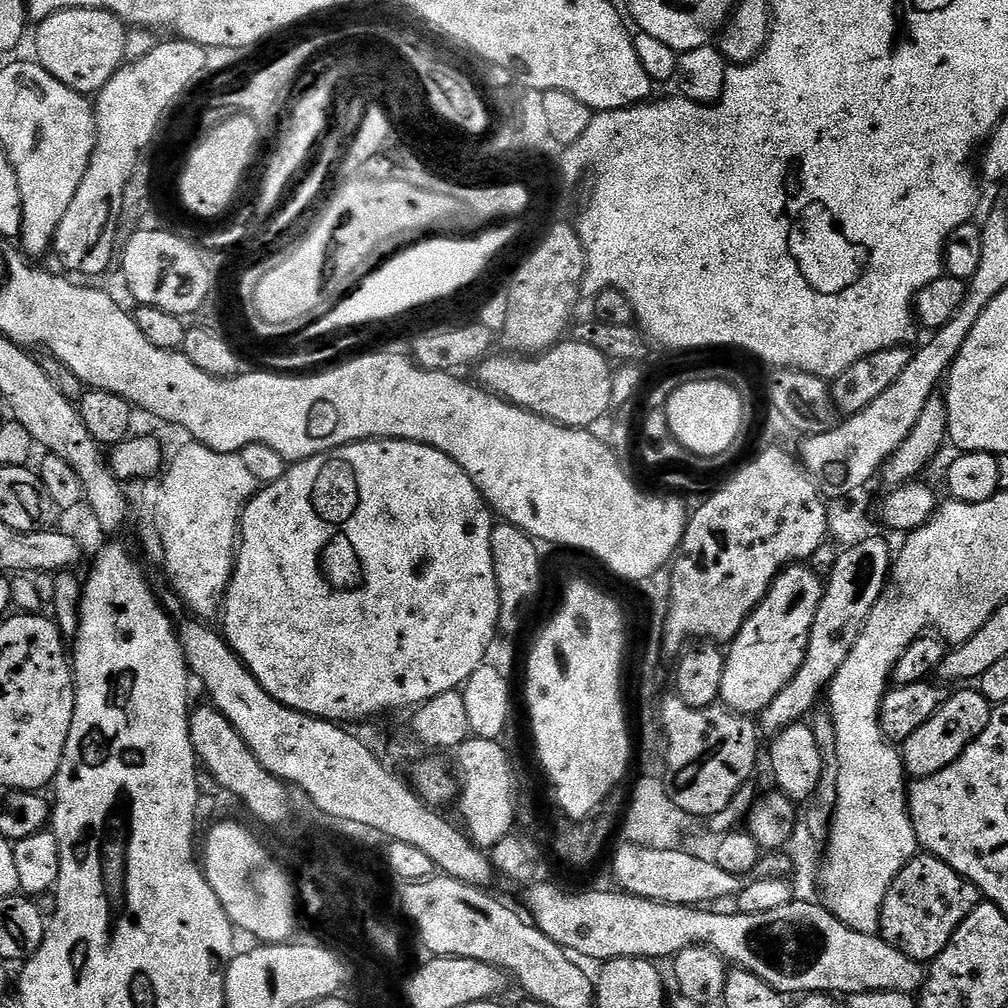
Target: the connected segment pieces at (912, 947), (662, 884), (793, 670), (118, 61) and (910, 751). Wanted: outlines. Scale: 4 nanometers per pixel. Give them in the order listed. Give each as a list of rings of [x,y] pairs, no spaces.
[[[917,854],[894,878],[880,911],[879,935],[906,958],[931,962],[950,946],[954,930],[982,903],[980,891],[958,870],[946,866],[942,858]]]
[[[621,843],[610,871],[623,891],[663,904],[686,904],[689,906],[712,906],[715,900],[727,896],[739,897],[742,891],[741,877],[726,874],[715,862],[702,862],[695,854],[683,847],[676,849],[652,849],[642,845]]]
[[[798,563],[780,572],[778,578],[773,580],[772,588],[766,594],[766,598],[762,598],[762,602],[758,607],[748,615],[748,621],[744,623],[742,630],[738,630],[736,637],[727,645],[726,655],[724,657],[724,673],[722,674],[720,700],[722,701],[723,707],[729,708],[731,712],[739,712],[741,716],[747,716],[749,718],[755,717],[757,714],[766,710],[770,706],[770,702],[774,701],[774,698],[777,698],[783,688],[798,674],[799,667],[802,666],[803,659],[806,658],[808,639],[811,638],[811,627],[814,626],[814,614],[818,614],[818,606],[824,597],[825,581],[814,569],[808,567],[812,566],[805,566],[803,563]]]
[[[75,8],[50,14],[36,28],[35,63],[40,64],[62,86],[85,94],[98,94],[122,67],[124,51],[130,43],[130,32],[123,20],[106,10]]]
[[[979,690],[972,692],[955,692],[949,695],[947,702],[930,718],[930,722],[918,726],[910,738],[903,741],[902,759],[904,771],[909,777],[919,778],[922,776],[933,776],[950,762],[954,762],[986,730],[986,726],[992,717],[993,705],[989,704],[988,699]]]

